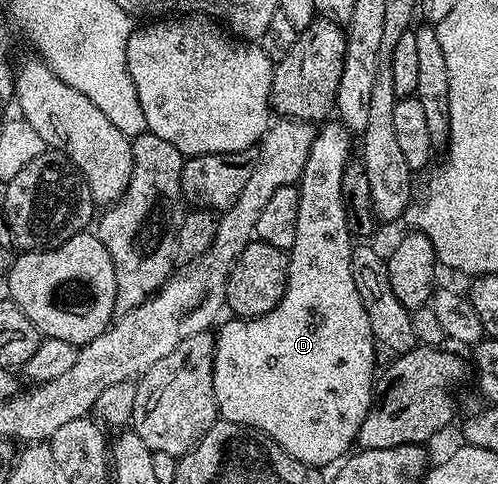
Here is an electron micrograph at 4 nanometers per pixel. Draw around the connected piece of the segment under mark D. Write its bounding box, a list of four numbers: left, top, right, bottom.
[213,124,377,467]

